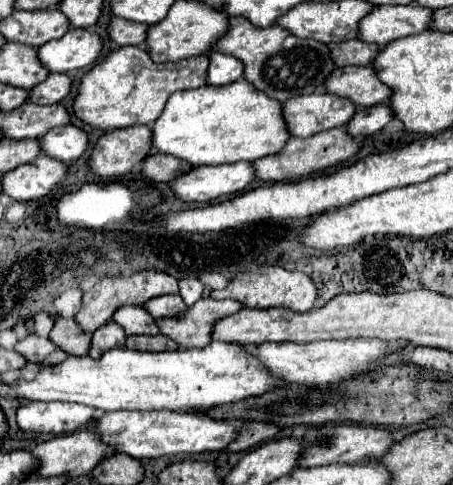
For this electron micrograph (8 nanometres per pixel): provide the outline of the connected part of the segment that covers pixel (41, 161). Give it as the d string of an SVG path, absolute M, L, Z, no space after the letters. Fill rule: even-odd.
M40 156L30 164L22 164L16 170L4 174L4 194L14 200L42 200L50 196L66 178L68 166L50 156Z

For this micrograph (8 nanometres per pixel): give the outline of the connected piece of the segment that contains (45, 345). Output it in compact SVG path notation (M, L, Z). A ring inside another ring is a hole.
M28 334L16 342L14 350L20 352L28 362L40 364L48 358L48 354L52 354L56 350L56 346L48 338L42 338L38 334Z

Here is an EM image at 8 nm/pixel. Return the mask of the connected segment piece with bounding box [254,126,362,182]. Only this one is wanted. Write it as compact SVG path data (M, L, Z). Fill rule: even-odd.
M342 126L342 128L332 128L326 132L314 134L310 138L290 138L290 142L278 154L256 160L254 168L262 180L294 182L294 180L302 180L312 174L320 174L320 172L326 172L330 168L344 164L346 160L354 158L360 148L362 148L362 142L356 140L354 136L350 136L346 126Z

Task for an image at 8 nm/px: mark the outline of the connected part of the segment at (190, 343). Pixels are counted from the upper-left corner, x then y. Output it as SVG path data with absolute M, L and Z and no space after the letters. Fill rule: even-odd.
M202 298L178 318L160 318L156 324L160 332L172 338L182 348L204 348L212 340L214 322L226 318L242 308L236 300Z

